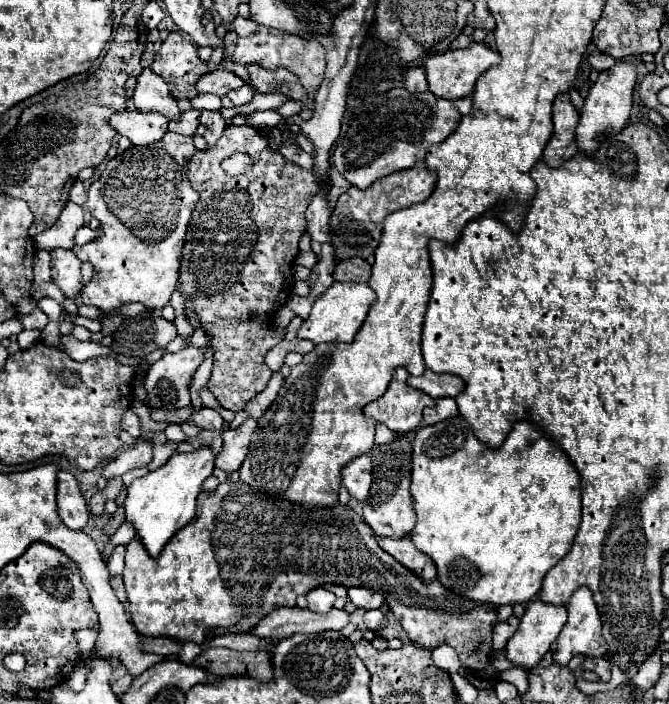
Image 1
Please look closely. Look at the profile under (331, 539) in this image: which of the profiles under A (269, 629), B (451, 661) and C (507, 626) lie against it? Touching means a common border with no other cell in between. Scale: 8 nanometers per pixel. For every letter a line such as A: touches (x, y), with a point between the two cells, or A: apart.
A: touches (268, 613)
B: touches (453, 647)
C: touches (491, 637)

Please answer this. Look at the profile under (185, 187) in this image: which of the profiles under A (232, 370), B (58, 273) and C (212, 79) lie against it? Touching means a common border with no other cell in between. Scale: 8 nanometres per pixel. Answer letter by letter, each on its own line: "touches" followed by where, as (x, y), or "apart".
A: touches (190, 217)
B: touches (76, 255)
C: apart

